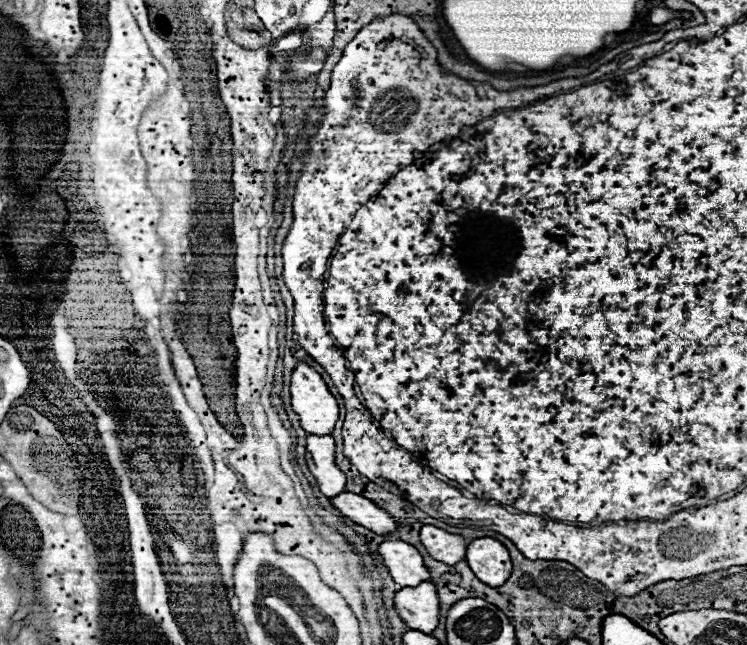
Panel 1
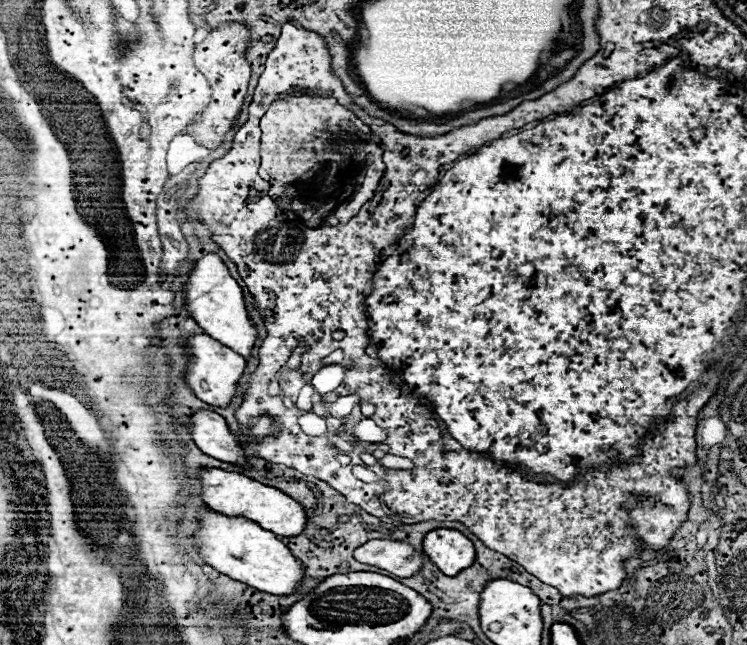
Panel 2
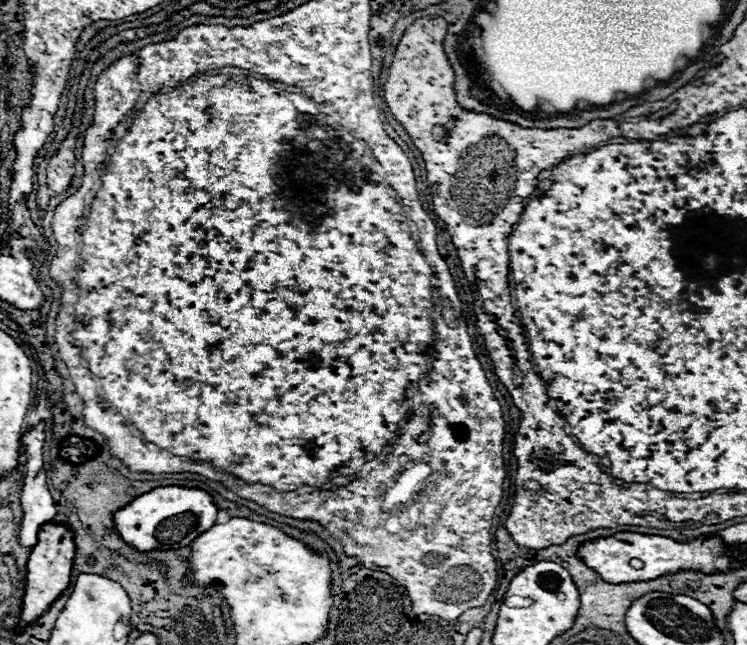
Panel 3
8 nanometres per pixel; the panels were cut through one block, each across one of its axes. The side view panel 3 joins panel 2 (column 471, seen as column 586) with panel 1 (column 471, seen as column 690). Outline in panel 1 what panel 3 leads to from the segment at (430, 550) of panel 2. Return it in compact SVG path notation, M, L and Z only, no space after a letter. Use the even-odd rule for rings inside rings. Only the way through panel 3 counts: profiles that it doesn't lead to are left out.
M476 538L466 548L466 562L480 582L490 588L502 586L512 574L510 554L504 544L494 538Z

